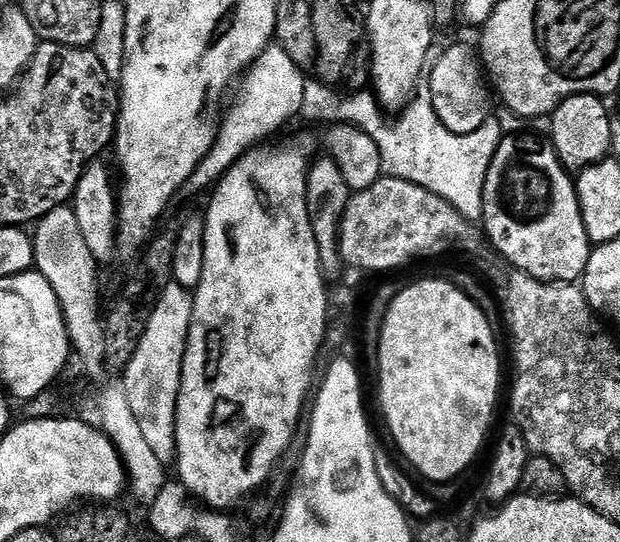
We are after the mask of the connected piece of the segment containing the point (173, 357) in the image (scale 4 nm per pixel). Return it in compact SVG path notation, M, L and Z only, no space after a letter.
M169 281L157 304L147 315L145 332L122 378L141 433L150 449L165 466L173 465L177 461L175 412L178 407L179 386L182 383L187 337L193 318L193 293L183 288L180 283Z

